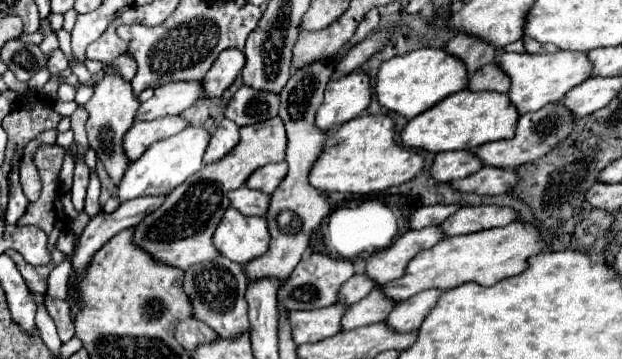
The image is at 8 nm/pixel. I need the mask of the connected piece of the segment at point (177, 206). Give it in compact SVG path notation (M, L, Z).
M281 117L267 119L263 123L241 127L241 139L233 153L227 153L221 161L213 165L203 165L199 173L189 177L173 193L169 193L159 209L149 213L133 229L133 245L145 249L157 263L171 265L177 269L187 269L191 265L213 261L219 251L213 247L213 233L221 221L225 209L229 207L227 193L241 187L247 177L261 165L283 161L287 147L287 133Z

